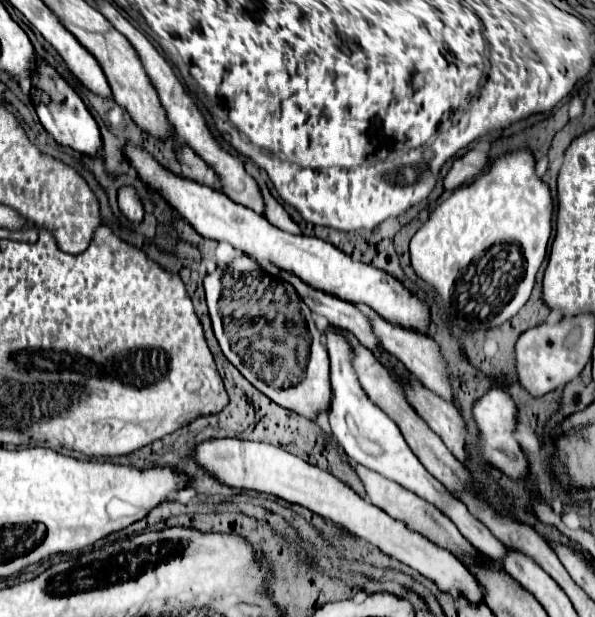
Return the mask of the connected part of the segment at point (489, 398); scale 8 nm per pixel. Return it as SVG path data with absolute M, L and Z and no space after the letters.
M491 389L489 393L485 393L475 403L473 419L477 421L479 431L481 431L483 457L489 463L493 463L497 469L501 469L507 477L511 477L513 481L527 479L527 475L529 475L529 461L527 461L527 455L523 453L523 449L519 447L519 443L513 437L513 433L517 429L517 405L511 399L511 395L501 391L501 389Z

